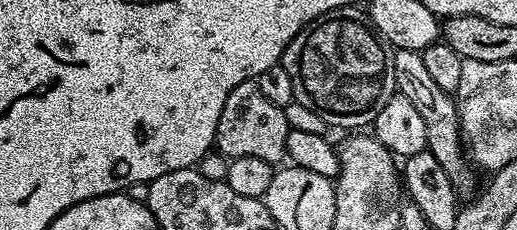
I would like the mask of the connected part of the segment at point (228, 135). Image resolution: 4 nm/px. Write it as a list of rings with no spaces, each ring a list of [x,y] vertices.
[[[247,80],[230,90],[230,98],[226,98],[226,106],[222,106],[214,148],[224,158],[262,158],[262,162],[276,166],[281,163],[280,159],[287,157],[289,131],[283,108],[269,102],[262,90],[258,90],[255,80]]]

